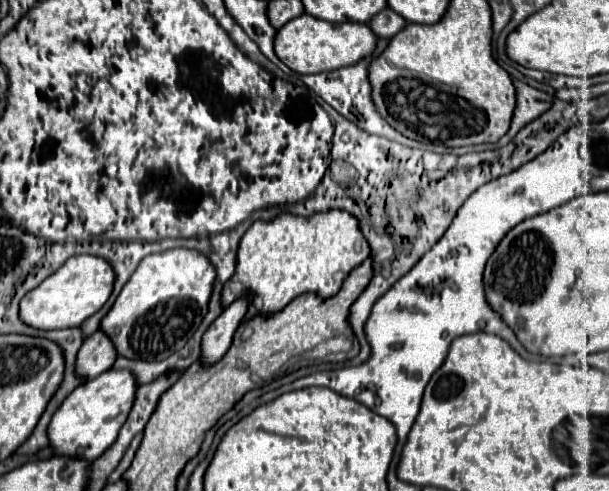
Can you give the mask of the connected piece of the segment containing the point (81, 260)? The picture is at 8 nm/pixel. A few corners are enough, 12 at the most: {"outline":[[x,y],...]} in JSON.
{"outline":[[74,256],[22,298],[40,330],[80,326],[106,304],[114,270]]}

